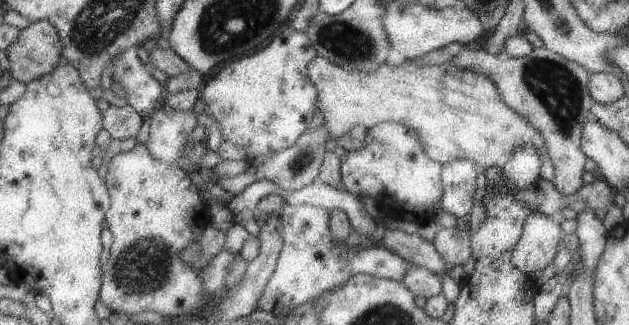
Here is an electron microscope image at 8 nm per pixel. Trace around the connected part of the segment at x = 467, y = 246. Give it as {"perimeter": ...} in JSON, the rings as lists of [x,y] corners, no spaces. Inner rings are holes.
{"perimeter":[[[439,228],[432,245],[448,266],[462,266],[472,255],[469,228]]]}

